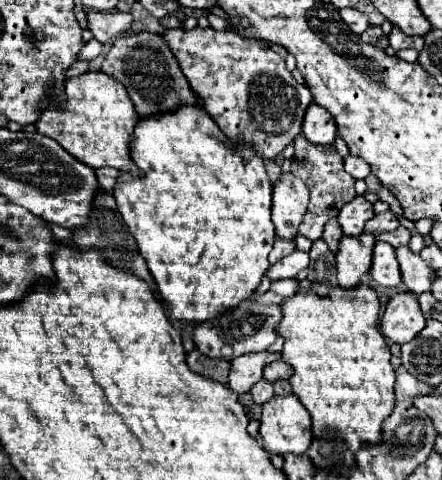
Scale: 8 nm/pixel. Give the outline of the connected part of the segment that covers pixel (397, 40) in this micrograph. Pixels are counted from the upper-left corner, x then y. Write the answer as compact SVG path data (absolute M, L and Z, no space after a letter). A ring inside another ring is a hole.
M393 27L391 35L389 35L389 43L395 51L401 51L401 49L415 49L415 51L421 51L423 49L423 37L417 37L417 35L405 35L399 27Z

